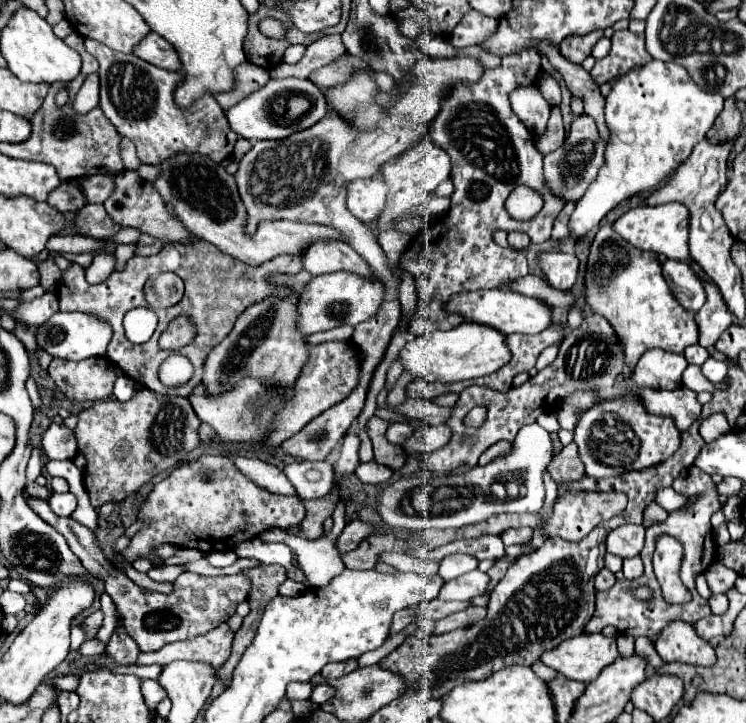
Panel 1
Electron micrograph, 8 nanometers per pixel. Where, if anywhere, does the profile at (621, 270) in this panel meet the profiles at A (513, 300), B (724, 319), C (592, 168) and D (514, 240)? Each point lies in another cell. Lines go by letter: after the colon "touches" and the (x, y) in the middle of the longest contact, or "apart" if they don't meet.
A: apart
B: touches (697, 327)
C: apart
D: apart

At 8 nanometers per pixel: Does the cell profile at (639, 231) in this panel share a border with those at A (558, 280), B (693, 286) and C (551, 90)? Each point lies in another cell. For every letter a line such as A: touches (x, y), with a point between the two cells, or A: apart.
A: apart
B: touches (680, 260)
C: apart

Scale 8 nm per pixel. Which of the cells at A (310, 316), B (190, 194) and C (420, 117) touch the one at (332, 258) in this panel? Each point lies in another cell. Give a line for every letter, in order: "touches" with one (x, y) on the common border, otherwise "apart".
A: touches (346, 271)
B: touches (318, 241)
C: touches (361, 256)

